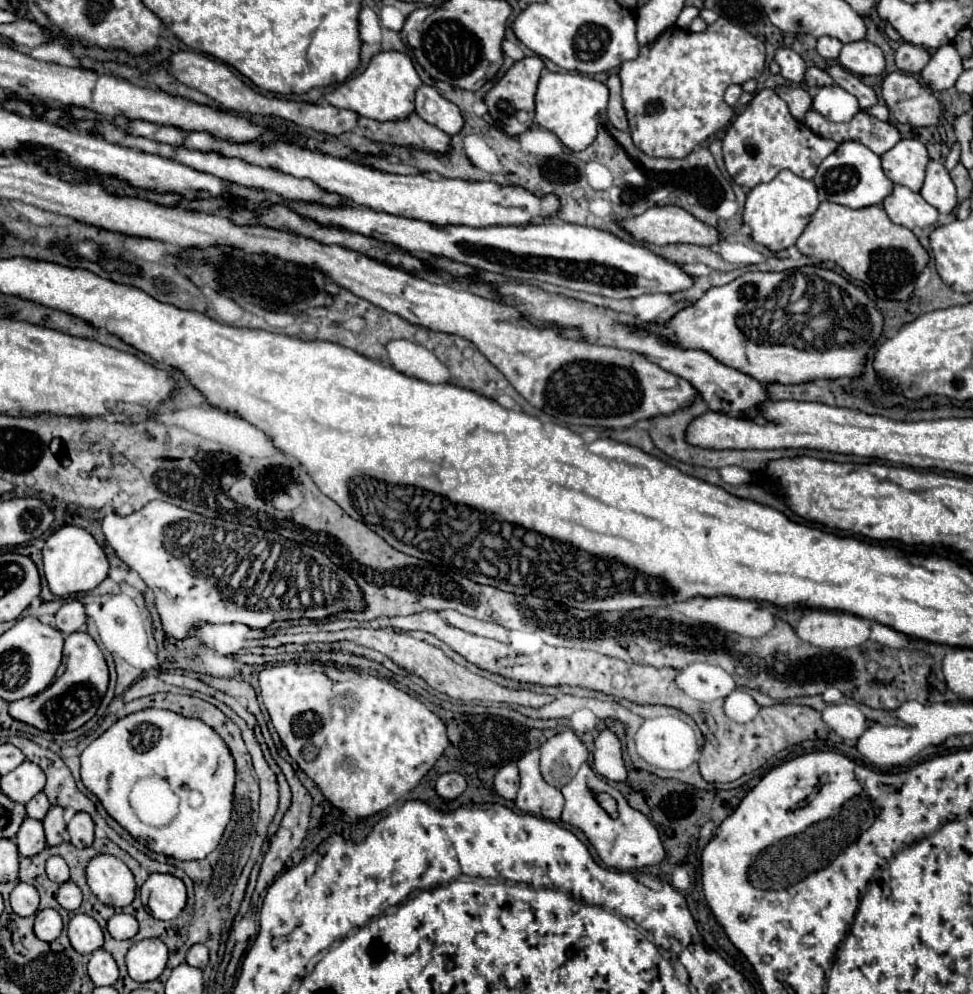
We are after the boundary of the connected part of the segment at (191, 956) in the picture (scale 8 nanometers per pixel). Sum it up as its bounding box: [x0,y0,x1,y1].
[186,944,208,968]

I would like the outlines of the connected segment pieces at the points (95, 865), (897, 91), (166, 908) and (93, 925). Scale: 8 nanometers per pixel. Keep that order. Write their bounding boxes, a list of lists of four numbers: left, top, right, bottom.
[[86,854,136,908],[882,74,944,128],[140,874,186,920],[68,914,104,954]]

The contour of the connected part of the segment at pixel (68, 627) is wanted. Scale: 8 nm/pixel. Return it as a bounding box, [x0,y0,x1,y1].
[56,600,86,634]

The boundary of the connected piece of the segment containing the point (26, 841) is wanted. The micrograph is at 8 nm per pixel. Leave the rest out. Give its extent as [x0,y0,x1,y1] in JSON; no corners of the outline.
[14,818,46,856]

